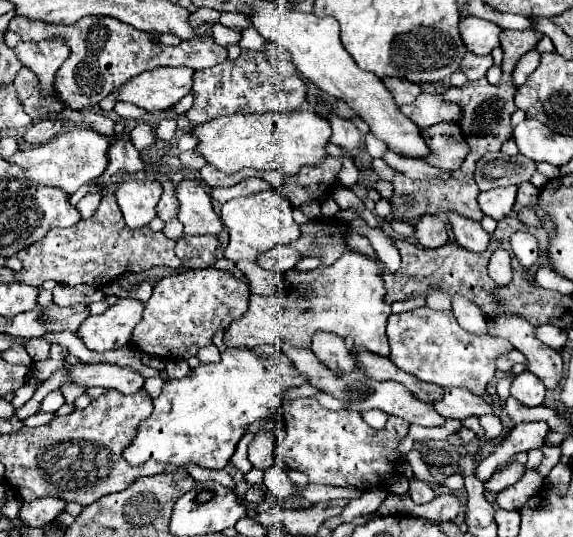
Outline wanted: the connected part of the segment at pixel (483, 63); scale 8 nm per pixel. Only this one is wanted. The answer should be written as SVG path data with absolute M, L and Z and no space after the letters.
M465 53L461 69L467 75L469 81L477 81L481 77L485 77L487 69L493 65L493 57L491 55L473 55L473 53Z

